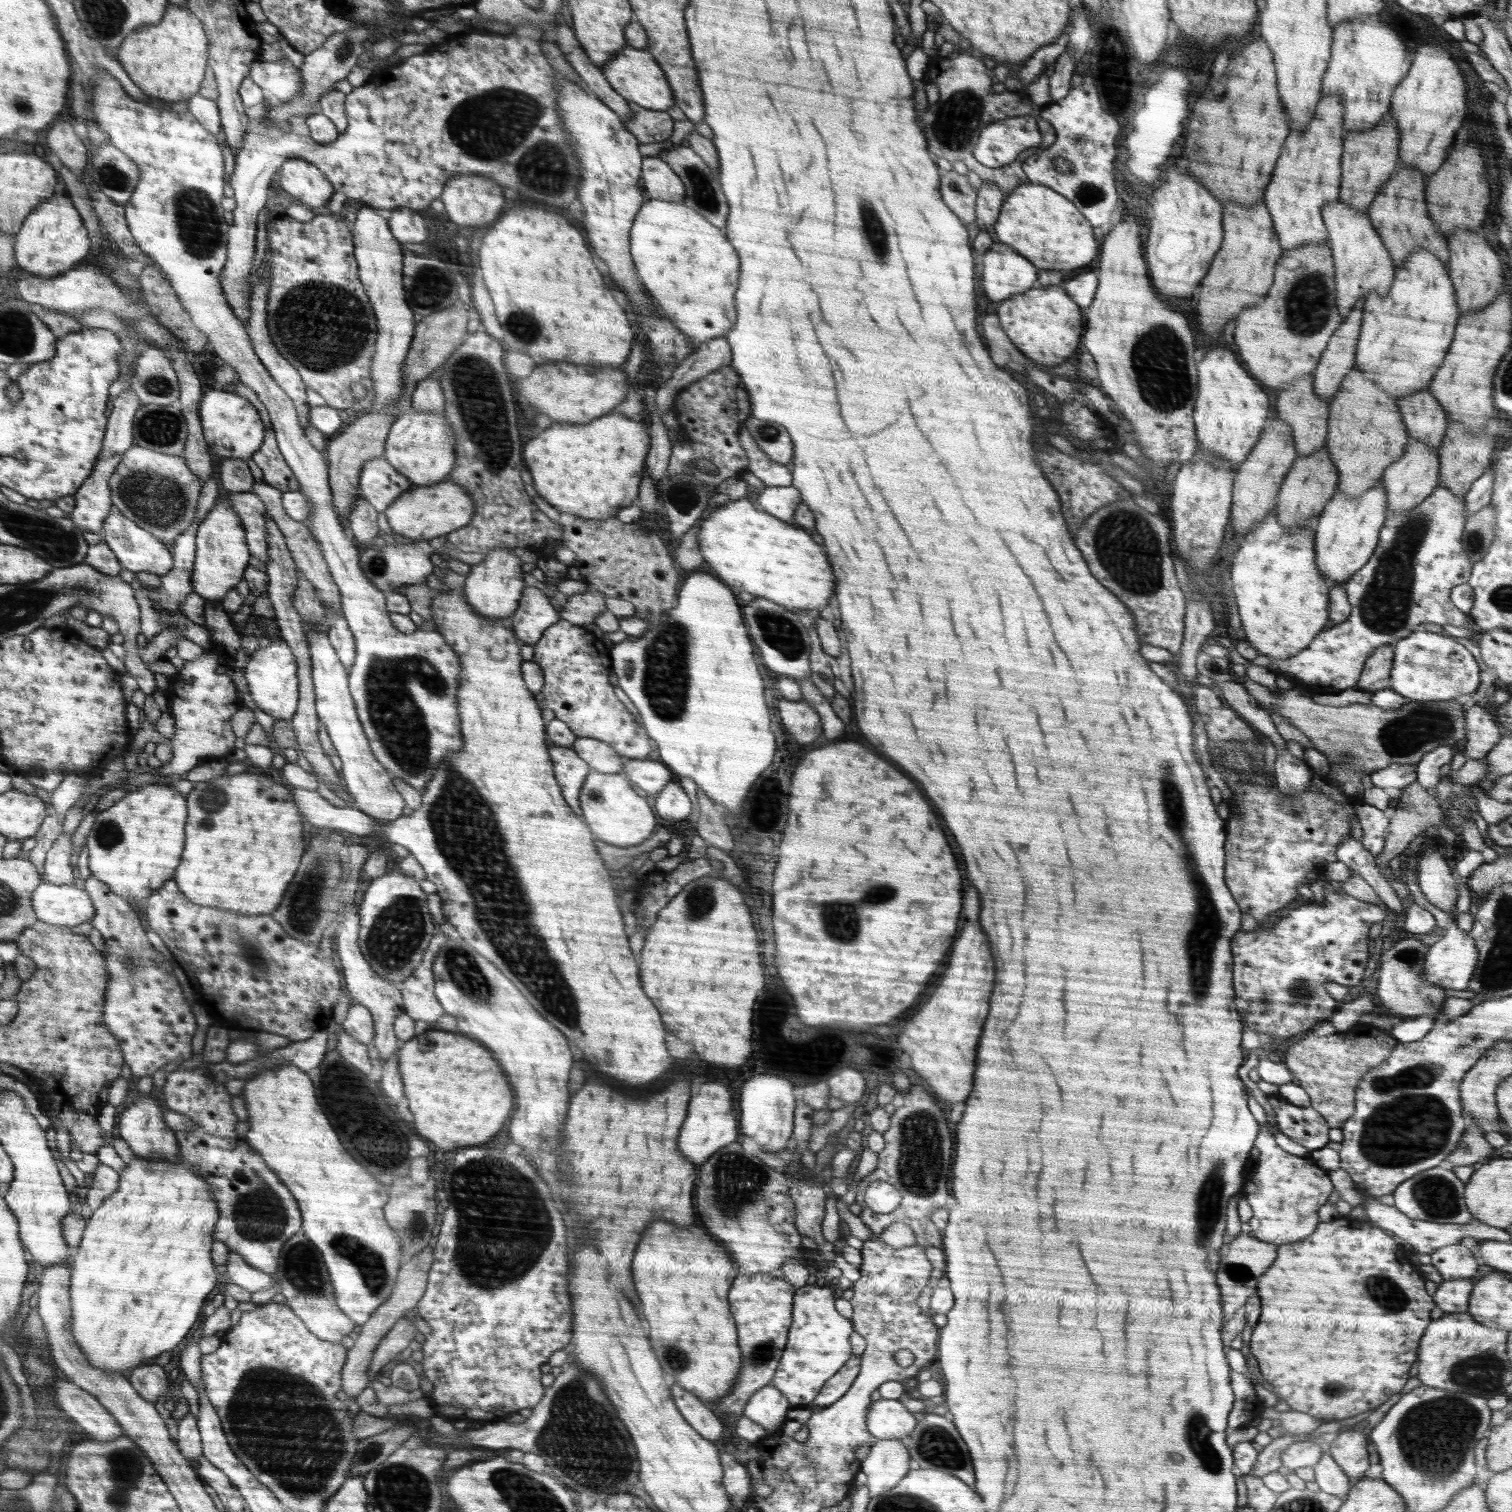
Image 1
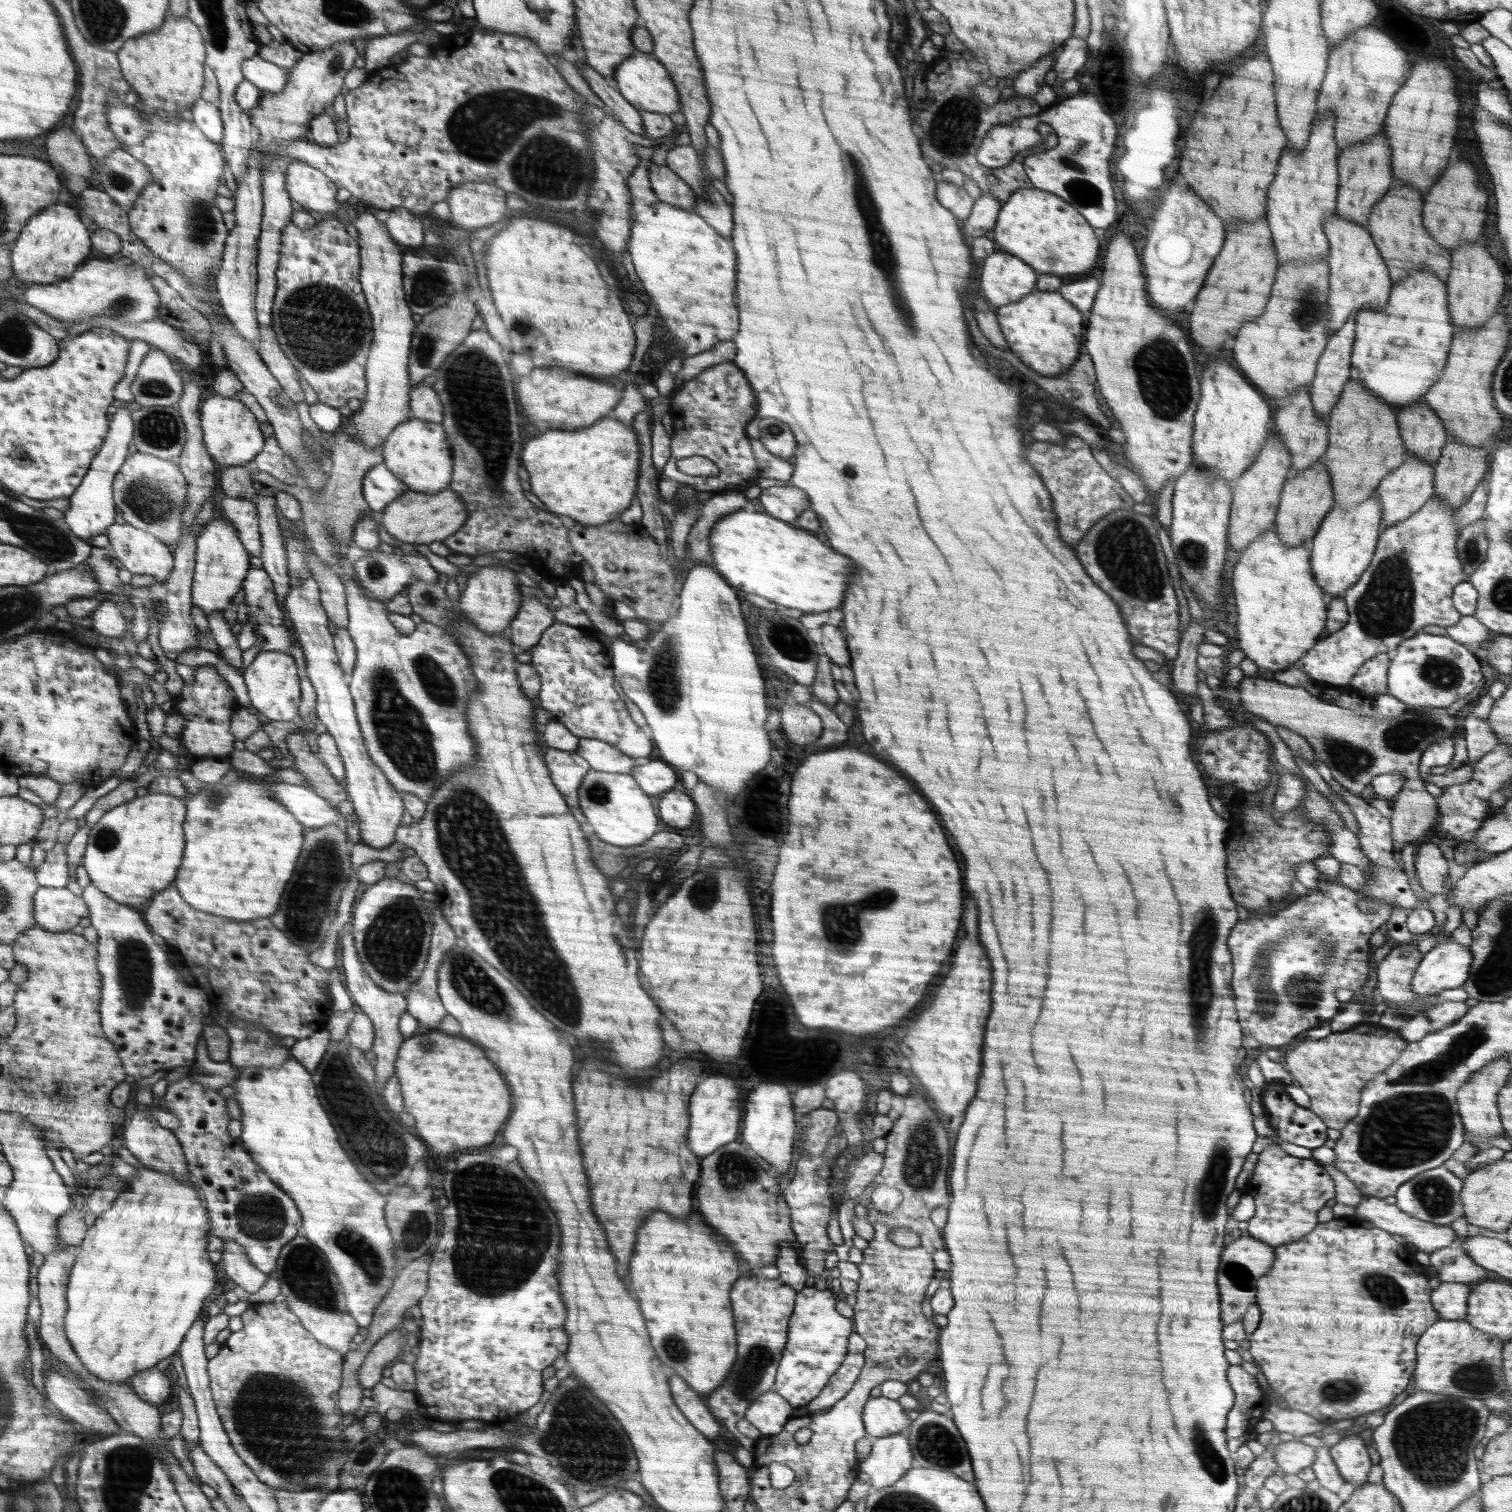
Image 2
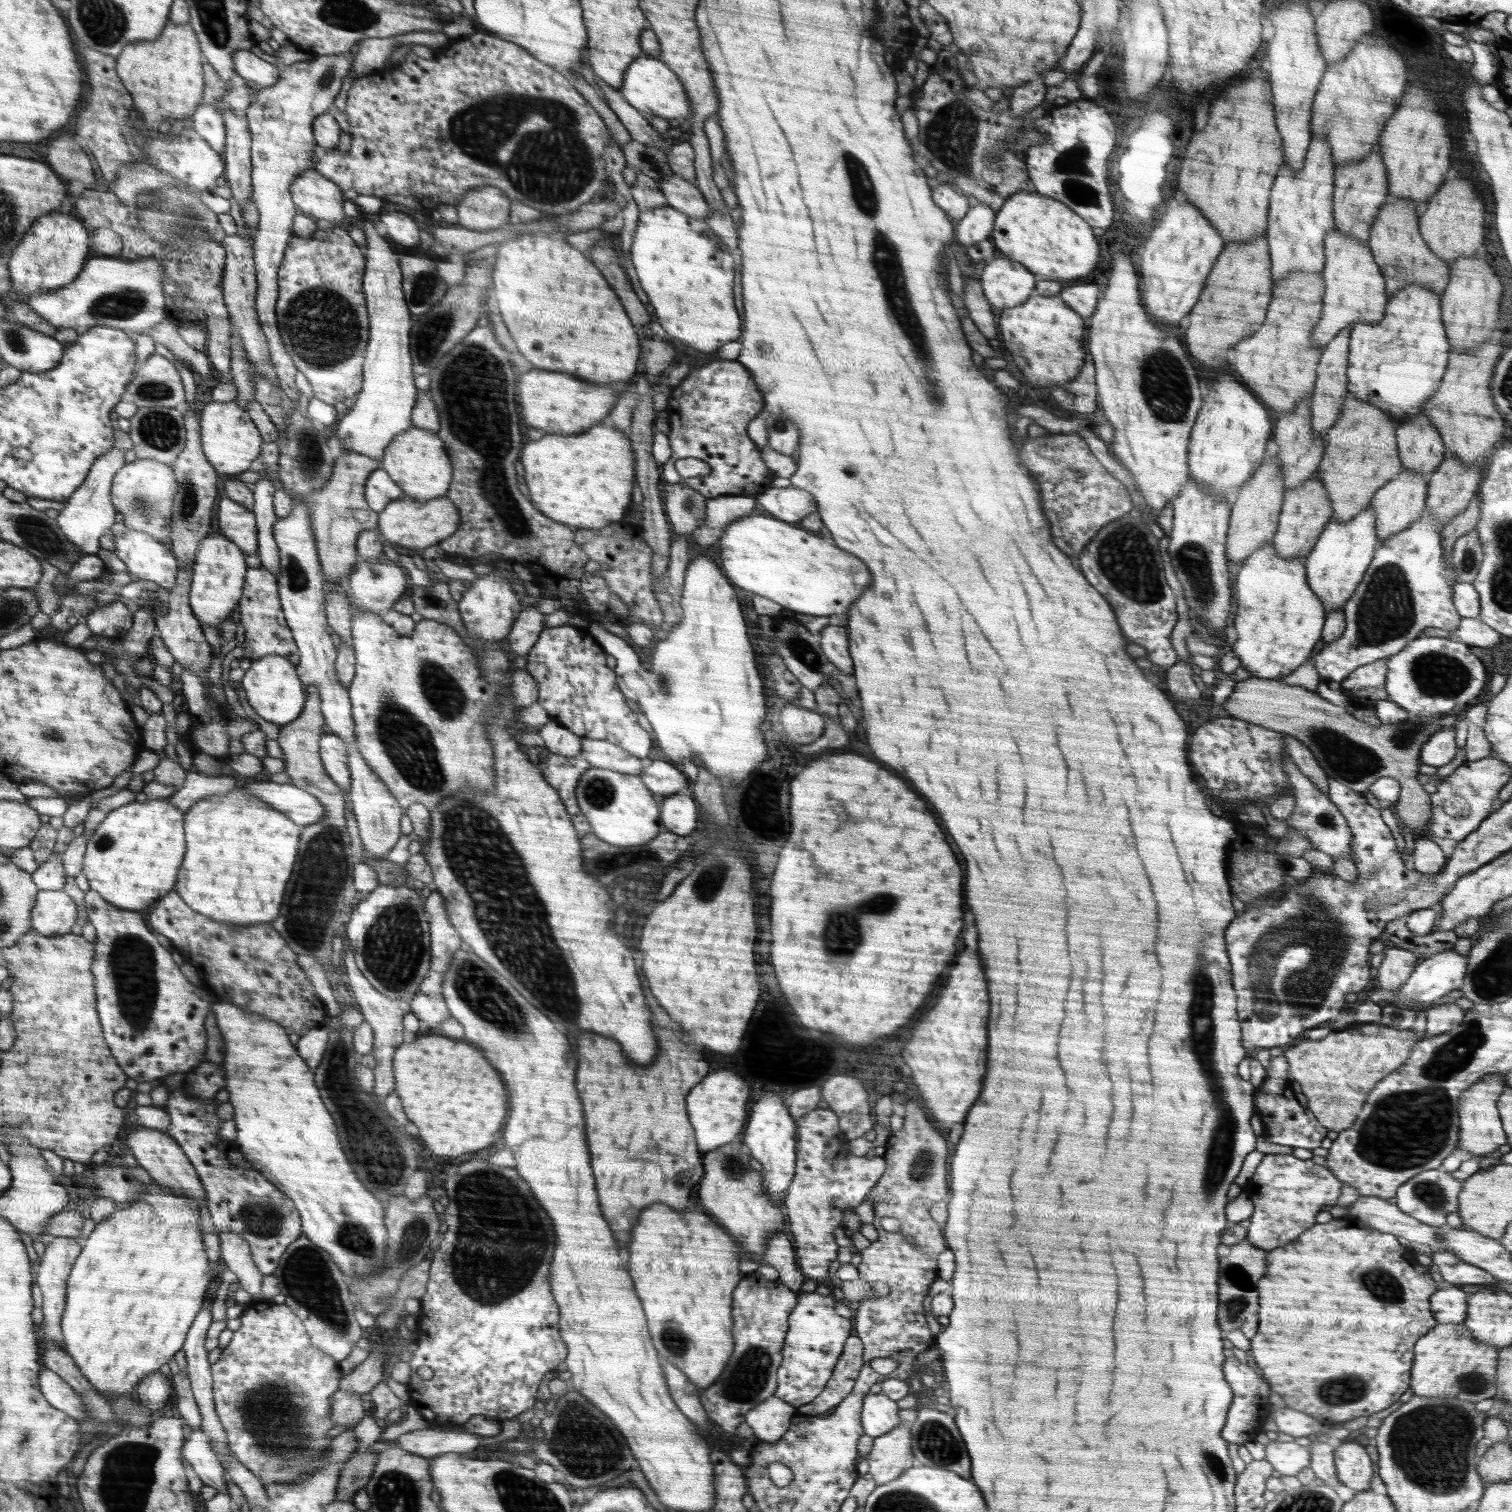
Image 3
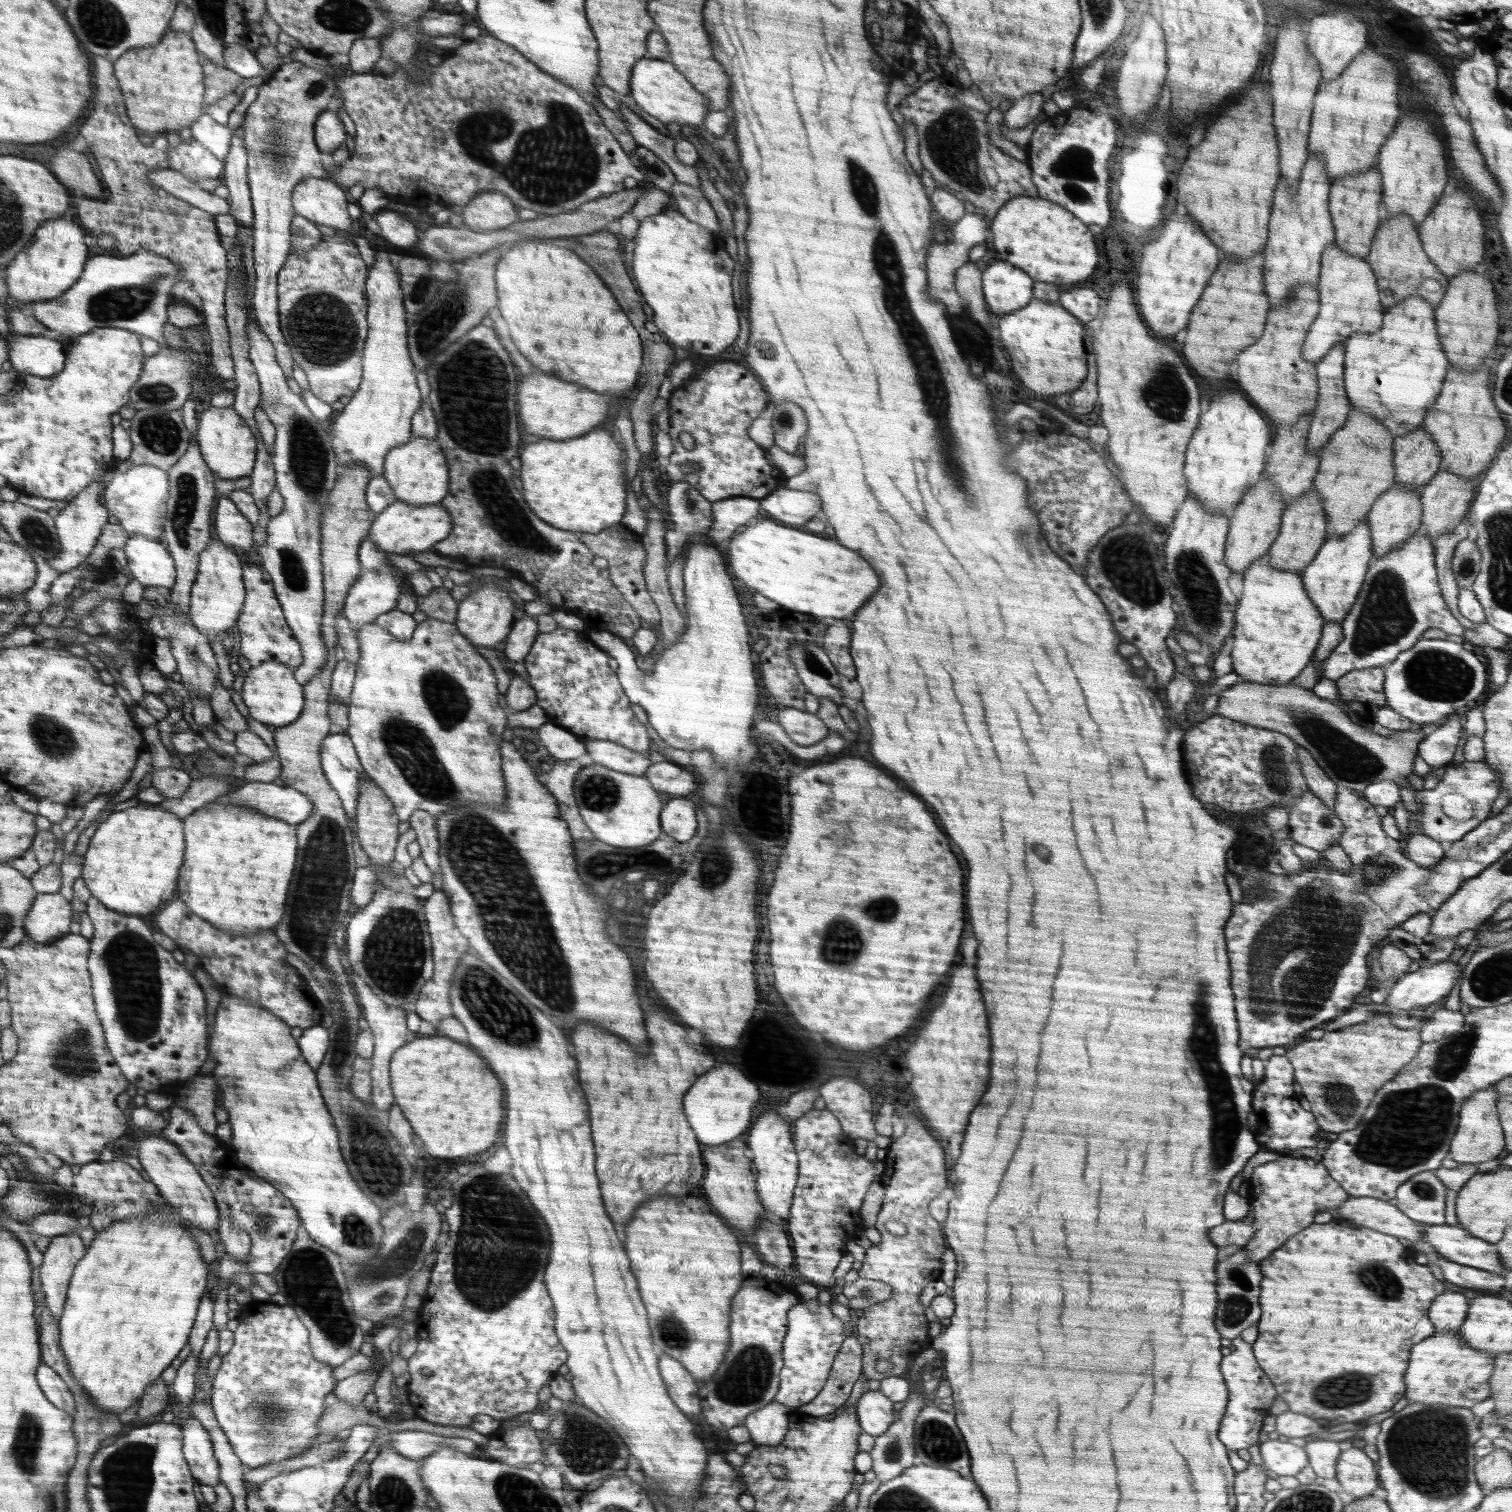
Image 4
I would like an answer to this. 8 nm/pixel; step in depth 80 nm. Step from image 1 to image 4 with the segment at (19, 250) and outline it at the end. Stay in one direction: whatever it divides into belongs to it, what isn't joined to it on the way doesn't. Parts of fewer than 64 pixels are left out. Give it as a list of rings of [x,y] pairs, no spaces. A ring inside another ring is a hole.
[[[52,220],[46,222],[44,226],[40,226],[40,234],[36,234],[36,242],[32,242],[32,246],[28,246],[28,250],[24,250],[24,254],[28,254],[26,260],[22,260],[20,256],[7,266],[7,281],[9,296],[15,298],[21,304],[21,308],[30,307],[38,301],[52,301],[67,292],[79,280],[83,274],[82,268],[87,264],[88,246],[84,244],[84,230],[74,224],[74,221],[68,220]]]

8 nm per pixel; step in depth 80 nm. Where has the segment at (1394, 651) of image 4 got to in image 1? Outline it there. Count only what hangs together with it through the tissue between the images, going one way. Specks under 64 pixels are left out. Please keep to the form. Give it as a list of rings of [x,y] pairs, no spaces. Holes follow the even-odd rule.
[[[1439,484],[1428,498],[1410,510],[1388,516],[1382,525],[1376,550],[1370,560],[1357,570],[1346,583],[1346,594],[1351,606],[1350,616],[1332,628],[1320,631],[1310,644],[1293,656],[1284,660],[1274,660],[1272,670],[1300,682],[1306,688],[1312,684],[1328,686],[1334,691],[1356,687],[1367,659],[1378,646],[1394,644],[1406,638],[1415,626],[1433,622],[1444,626],[1464,626],[1470,621],[1469,615],[1454,606],[1451,591],[1454,586],[1468,583],[1473,564],[1462,548],[1461,538],[1466,524],[1467,509],[1465,496],[1454,494]]]

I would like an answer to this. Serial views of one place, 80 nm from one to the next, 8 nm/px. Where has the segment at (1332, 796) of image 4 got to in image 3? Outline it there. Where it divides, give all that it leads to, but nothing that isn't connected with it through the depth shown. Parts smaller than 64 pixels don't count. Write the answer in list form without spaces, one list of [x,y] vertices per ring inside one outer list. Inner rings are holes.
[[[1283,734],[1285,740],[1285,748],[1287,754],[1294,761],[1294,764],[1318,788],[1320,793],[1324,793],[1328,797],[1328,780],[1327,775],[1322,767],[1317,763],[1315,756],[1310,752],[1306,743],[1302,744],[1297,738],[1288,734]]]

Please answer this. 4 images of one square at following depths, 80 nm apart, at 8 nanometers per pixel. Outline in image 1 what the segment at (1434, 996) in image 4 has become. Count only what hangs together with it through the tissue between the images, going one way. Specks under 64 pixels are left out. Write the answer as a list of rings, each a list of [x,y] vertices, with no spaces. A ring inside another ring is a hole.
[[[1408,871],[1406,873],[1405,884],[1408,886],[1412,900],[1411,902],[1426,909],[1427,912],[1431,913],[1432,917],[1434,917],[1436,925],[1441,929],[1446,929],[1446,933],[1442,939],[1434,943],[1425,955],[1425,963],[1423,964],[1423,980],[1444,989],[1467,990],[1472,974],[1474,974],[1476,963],[1478,962],[1478,951],[1474,944],[1474,939],[1469,934],[1469,931],[1462,930],[1458,926],[1457,921],[1454,920],[1452,916],[1446,912],[1442,912],[1443,910],[1434,906],[1424,896],[1424,893],[1417,883],[1417,874]]]

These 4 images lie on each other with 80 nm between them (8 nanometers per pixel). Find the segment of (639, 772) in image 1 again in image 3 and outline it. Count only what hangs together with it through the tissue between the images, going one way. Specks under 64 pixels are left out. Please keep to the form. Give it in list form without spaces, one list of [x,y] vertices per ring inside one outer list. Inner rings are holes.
[[[654,760],[650,766],[646,764],[639,778],[643,780],[652,794],[661,796],[680,793],[680,790],[691,786],[679,766],[668,764],[664,760]]]

